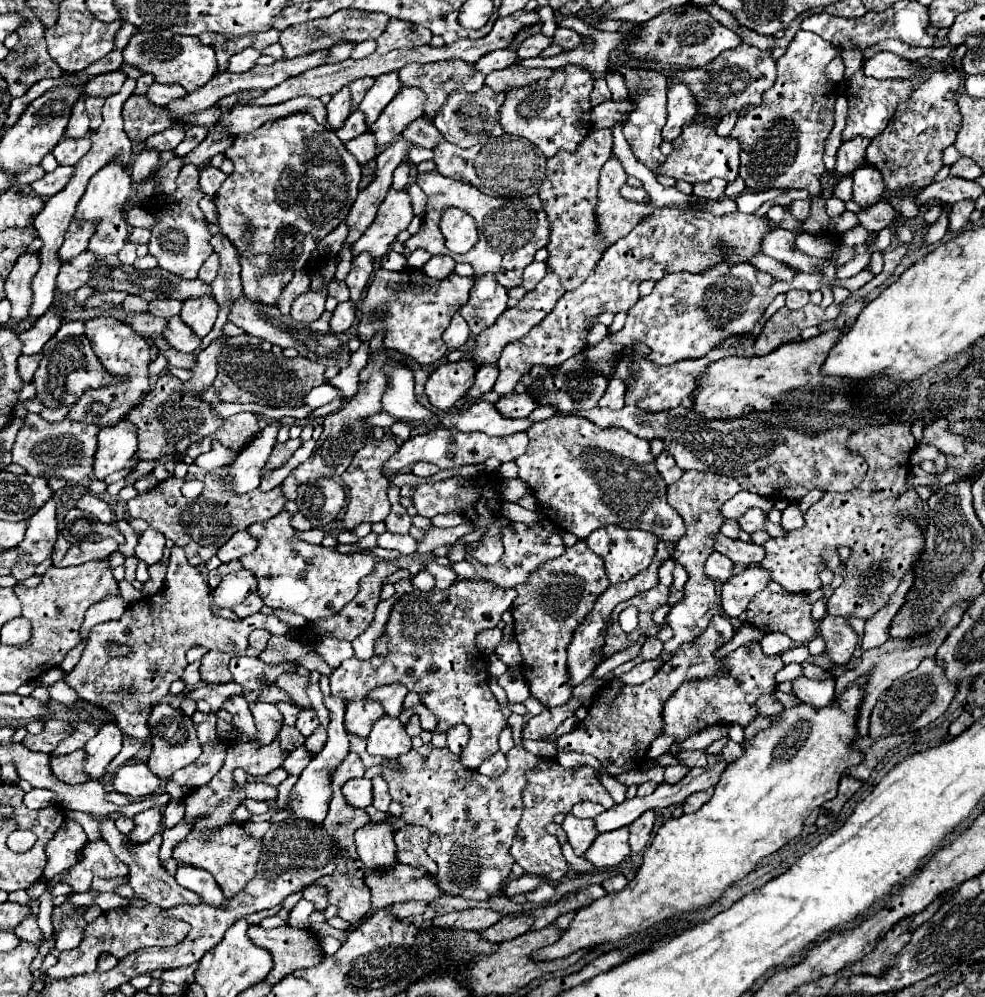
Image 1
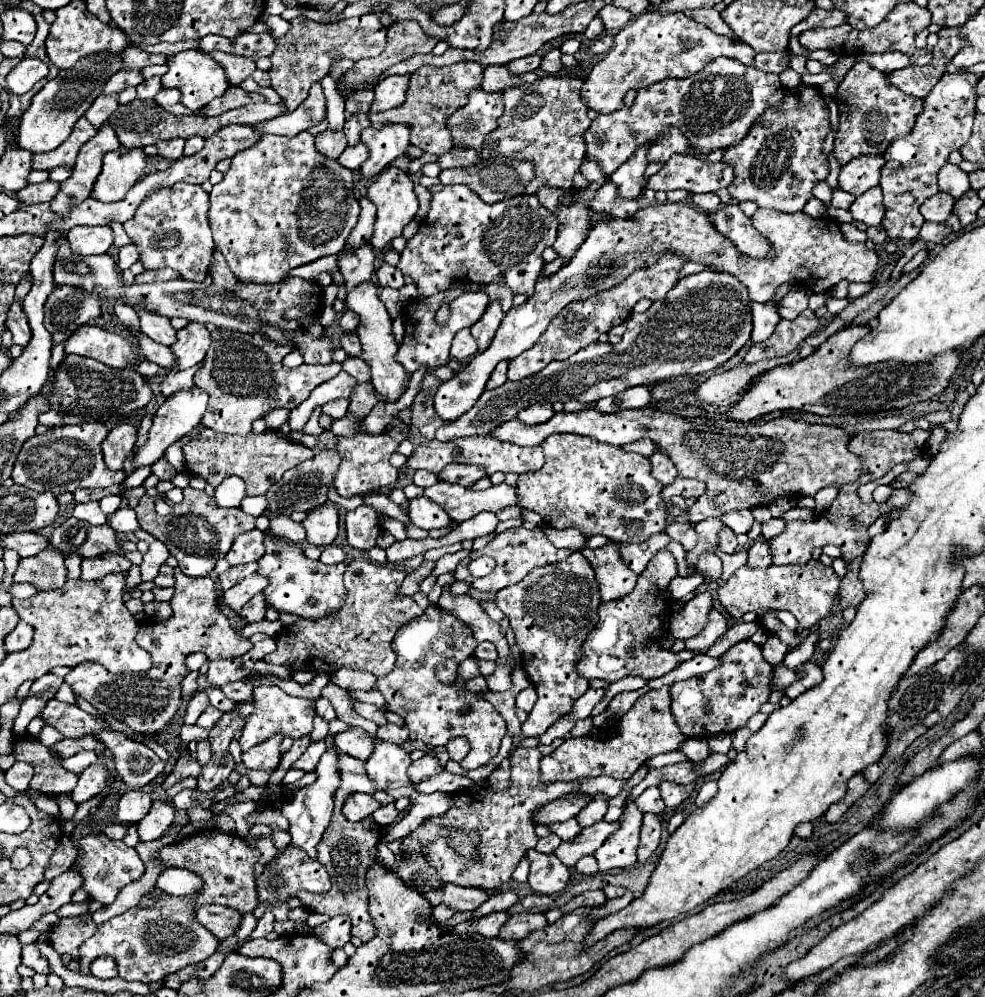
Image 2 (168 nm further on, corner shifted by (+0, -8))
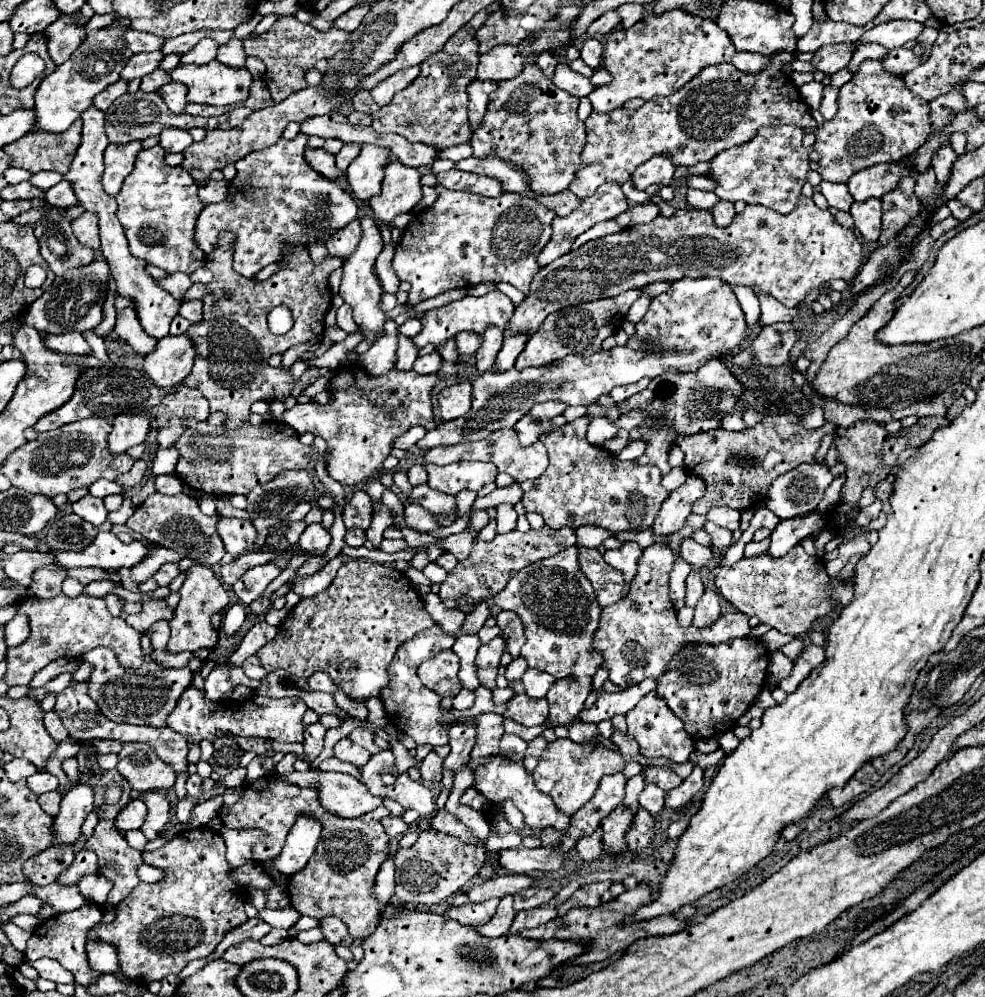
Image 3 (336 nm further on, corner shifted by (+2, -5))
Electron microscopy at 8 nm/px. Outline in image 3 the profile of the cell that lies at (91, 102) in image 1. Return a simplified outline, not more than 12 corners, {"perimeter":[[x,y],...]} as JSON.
{"perimeter":[[127,81],[109,85],[95,95],[93,105],[107,111],[127,91]]}

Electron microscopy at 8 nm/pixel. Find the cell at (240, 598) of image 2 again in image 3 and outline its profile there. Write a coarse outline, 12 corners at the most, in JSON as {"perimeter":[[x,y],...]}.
{"perimeter":[[267,563],[249,569],[233,591],[247,607],[281,571]]}

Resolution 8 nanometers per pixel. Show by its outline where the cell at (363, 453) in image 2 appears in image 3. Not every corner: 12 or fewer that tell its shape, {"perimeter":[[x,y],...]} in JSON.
{"perimeter":[[347,365],[329,405],[283,421],[321,435],[329,477],[375,479],[413,425],[433,429],[437,375]]}

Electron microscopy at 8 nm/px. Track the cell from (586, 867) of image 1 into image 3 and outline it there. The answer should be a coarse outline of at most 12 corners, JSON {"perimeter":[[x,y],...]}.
{"perimeter":[[599,827],[593,835],[581,837],[575,851],[585,863],[603,855]]}

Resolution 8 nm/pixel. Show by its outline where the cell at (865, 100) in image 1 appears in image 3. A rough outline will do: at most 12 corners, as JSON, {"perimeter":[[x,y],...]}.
{"perimeter":[[873,59],[815,129],[823,181],[899,161],[929,103]]}

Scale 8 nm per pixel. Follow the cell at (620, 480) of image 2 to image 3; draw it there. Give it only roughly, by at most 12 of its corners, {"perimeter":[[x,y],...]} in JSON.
{"perimeter":[[585,415],[541,437],[519,483],[551,529],[649,529],[669,495],[655,465],[589,443]]}

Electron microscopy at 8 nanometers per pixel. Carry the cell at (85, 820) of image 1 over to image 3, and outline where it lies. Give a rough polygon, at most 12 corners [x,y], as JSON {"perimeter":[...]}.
{"perimeter":[[75,759],[63,763],[67,779],[79,783],[79,767]]}

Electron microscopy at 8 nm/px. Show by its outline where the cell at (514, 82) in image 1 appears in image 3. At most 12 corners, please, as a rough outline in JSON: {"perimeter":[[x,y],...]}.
{"perimeter":[[499,45],[479,61],[479,81],[505,81],[523,71],[515,45]]}

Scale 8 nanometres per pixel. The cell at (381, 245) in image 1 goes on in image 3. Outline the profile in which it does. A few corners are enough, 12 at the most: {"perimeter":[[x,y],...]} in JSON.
{"perimeter":[[399,161],[385,167],[369,199],[377,223],[393,223],[421,199],[421,175]]}

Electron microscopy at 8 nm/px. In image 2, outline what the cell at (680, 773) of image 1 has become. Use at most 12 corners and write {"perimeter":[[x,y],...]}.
{"perimeter":[[663,782],[661,796],[669,808],[677,808],[693,792],[695,784],[677,786]]}

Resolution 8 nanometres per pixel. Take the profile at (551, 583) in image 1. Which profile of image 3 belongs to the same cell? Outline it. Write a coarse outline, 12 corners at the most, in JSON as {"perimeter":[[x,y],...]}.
{"perimeter":[[577,547],[495,595],[525,627],[521,657],[555,677],[555,729],[583,711],[601,607]]}

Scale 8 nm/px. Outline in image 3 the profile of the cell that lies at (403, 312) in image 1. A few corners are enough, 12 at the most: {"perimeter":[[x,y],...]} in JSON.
{"perimeter":[[501,291],[425,311],[417,349],[455,333],[505,329],[515,305]]}

